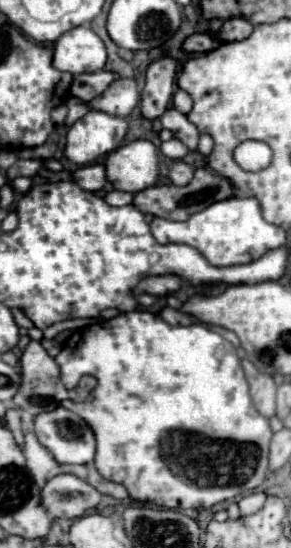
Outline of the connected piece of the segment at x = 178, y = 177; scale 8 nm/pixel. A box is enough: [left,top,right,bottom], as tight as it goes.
[170,161,192,185]

